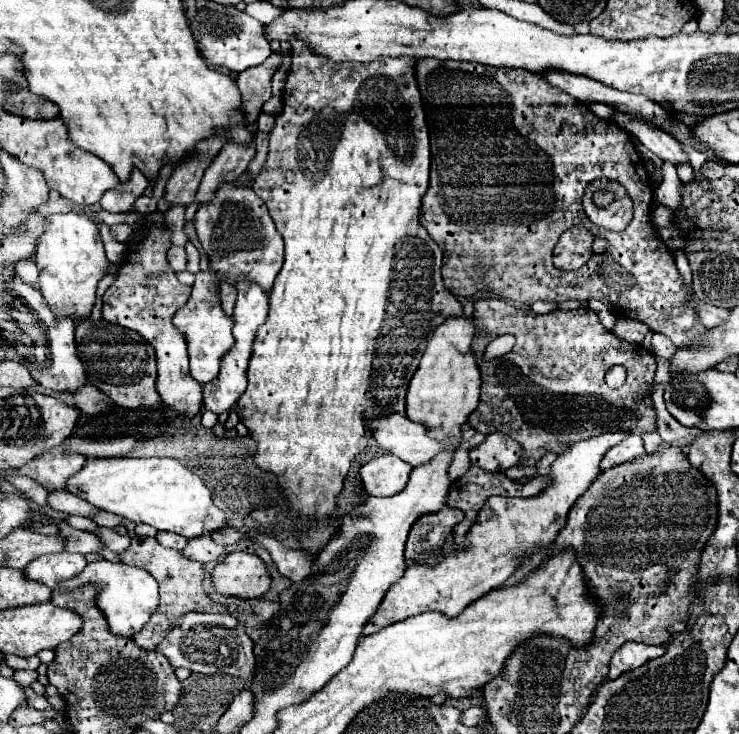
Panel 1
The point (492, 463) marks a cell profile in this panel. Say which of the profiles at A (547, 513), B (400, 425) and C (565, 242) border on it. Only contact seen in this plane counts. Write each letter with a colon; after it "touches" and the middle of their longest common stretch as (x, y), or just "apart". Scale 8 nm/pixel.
A: apart
B: apart
C: apart

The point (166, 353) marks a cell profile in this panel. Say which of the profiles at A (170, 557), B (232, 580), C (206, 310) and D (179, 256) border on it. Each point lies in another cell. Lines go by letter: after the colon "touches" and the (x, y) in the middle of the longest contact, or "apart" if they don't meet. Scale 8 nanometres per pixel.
A: apart
B: apart
C: touches (184, 339)
D: touches (167, 260)

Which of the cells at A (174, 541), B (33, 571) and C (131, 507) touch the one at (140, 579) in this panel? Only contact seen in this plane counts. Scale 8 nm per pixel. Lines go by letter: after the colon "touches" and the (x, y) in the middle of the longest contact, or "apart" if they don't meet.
A: apart
B: touches (83, 570)
C: apart

